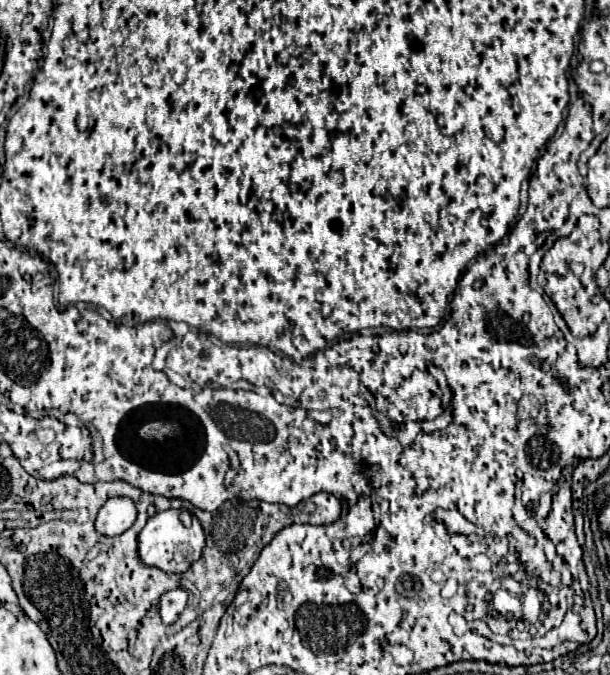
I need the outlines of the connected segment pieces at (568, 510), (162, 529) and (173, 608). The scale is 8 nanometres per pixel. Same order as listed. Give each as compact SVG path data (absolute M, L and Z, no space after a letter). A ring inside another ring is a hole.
M567 483L552 495L550 513L540 521L544 533L554 541L558 553L564 561L576 563L582 561L582 547L578 545L574 533L574 515L572 515L572 491Z
M168 509L156 513L148 519L144 529L138 535L138 553L140 561L146 567L162 569L164 573L184 573L202 553L204 547L204 531L198 519L190 511Z
M176 587L172 591L162 593L160 597L160 617L164 623L174 623L178 615L184 611L188 601L188 593L182 587Z

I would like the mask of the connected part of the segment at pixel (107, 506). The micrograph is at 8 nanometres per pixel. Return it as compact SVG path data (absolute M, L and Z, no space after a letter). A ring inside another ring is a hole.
M114 497L104 503L96 517L96 531L106 537L122 535L136 521L136 507L126 497Z

